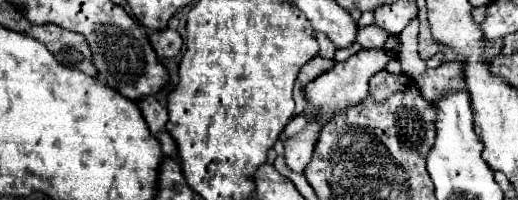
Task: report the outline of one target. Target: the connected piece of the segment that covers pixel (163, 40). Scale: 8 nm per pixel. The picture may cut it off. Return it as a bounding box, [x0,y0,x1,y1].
[150,29,182,57]

